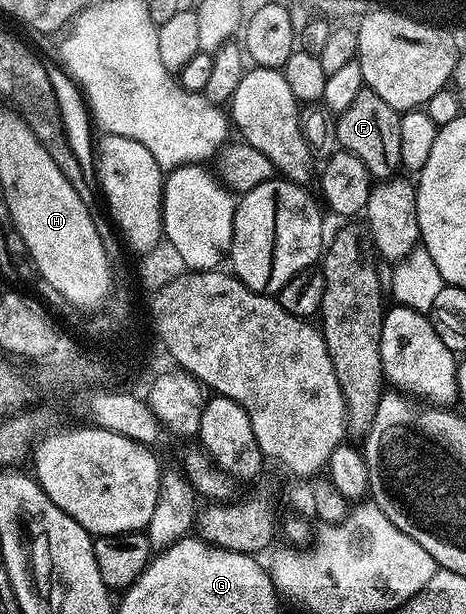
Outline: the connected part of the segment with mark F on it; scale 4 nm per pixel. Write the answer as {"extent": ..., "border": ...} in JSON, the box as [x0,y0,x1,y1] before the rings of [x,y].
{"extent":[336,87,400,178],"border":[[[363,87],[349,107],[336,118],[338,146],[357,155],[365,163],[372,178],[390,178],[400,166],[400,116],[400,112],[389,106],[389,103],[385,103],[376,92]]]}

